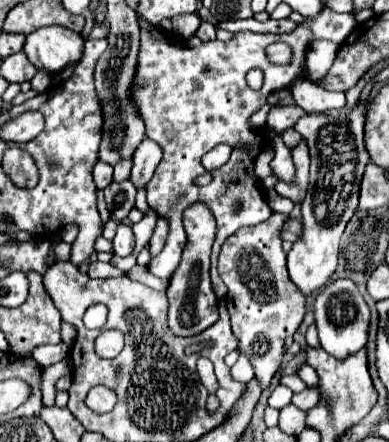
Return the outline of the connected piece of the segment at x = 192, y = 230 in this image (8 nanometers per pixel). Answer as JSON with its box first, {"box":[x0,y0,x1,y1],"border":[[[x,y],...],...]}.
{"box":[167,204,219,336],"border":[[[195,204],[185,210],[185,232],[187,232],[187,244],[181,256],[181,264],[171,276],[167,288],[167,298],[169,298],[167,324],[175,336],[201,334],[203,330],[213,326],[219,318],[217,296],[209,280],[209,256],[211,256],[211,246],[215,240],[217,226],[215,226],[215,218],[203,204]]]}

